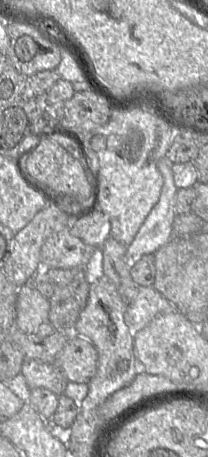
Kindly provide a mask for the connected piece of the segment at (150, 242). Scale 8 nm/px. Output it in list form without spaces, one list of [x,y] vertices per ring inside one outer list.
[[[166,158],[158,161],[158,169],[164,180],[160,198],[146,217],[133,241],[126,247],[129,261],[136,260],[146,254],[154,254],[173,238],[178,188],[174,183],[172,164]]]

